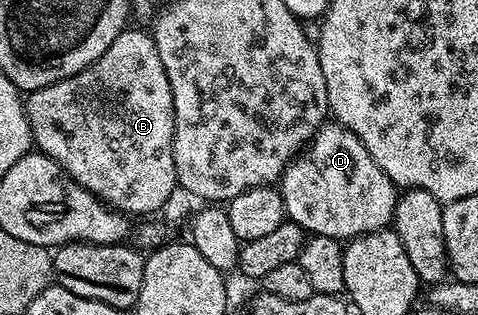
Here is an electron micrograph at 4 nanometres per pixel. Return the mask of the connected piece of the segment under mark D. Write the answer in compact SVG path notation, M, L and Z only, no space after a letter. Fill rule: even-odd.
M337 121L323 123L305 150L290 160L282 172L280 190L289 222L300 225L310 235L323 235L339 241L387 230L394 222L394 210L400 194L399 188L386 176L384 169L372 161L372 153L368 153L362 142Z

